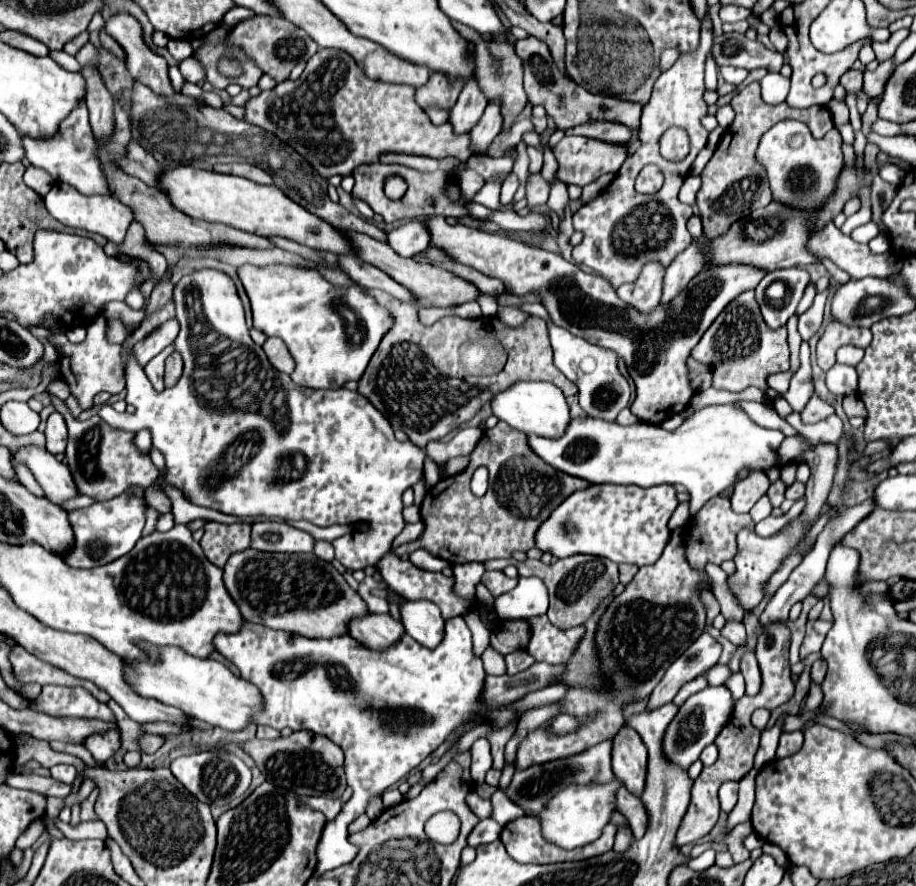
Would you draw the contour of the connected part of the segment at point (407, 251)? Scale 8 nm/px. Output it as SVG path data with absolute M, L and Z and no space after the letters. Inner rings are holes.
M408 221L392 231L386 233L388 245L400 255L400 257L412 257L418 253L424 253L428 249L428 229L420 221Z

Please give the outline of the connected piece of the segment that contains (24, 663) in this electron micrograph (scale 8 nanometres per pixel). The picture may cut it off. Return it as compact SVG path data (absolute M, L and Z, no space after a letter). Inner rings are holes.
M14 645L10 651L10 665L12 665L12 673L16 677L18 683L28 685L28 683L38 683L38 685L68 685L68 687L86 687L98 701L108 703L110 695L102 689L98 689L96 685L92 685L92 681L84 681L84 679L76 679L70 673L40 661L38 657L34 657L32 653L28 653L26 649L22 649L20 645Z

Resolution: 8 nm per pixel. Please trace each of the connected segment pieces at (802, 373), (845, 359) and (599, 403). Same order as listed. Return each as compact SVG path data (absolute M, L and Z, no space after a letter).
M802 341L799 353L800 369L792 375L792 379L790 379L790 389L783 394L778 393L772 388L767 390L767 395L771 399L774 399L776 395L782 395L796 413L800 413L800 411L804 409L804 405L808 403L808 397L810 397L810 393L812 393L812 389L814 389L814 385L812 385L810 355L811 352L808 342Z
M846 347L846 349L838 351L838 361L840 363L848 363L848 365L856 365L862 359L862 355L864 355L862 349L858 349L858 347Z
M525 303L517 308L533 316L536 314L548 321L550 341L552 341L552 349L554 349L554 365L568 379L572 379L578 385L580 405L586 411L586 415L598 417L598 419L604 419L604 421L616 421L616 415L624 407L628 407L628 403L630 403L630 383L618 371L616 353L612 353L608 349L602 349L602 347L596 347L596 345L588 343L586 339L576 337L576 335L568 333L566 329L560 329L560 327L552 325L546 309L540 303Z

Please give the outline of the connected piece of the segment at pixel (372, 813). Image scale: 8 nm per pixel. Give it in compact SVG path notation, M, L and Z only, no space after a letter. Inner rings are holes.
M379 795L371 800L365 813L371 820L374 820L381 815L384 809L385 808L382 802L382 796Z

